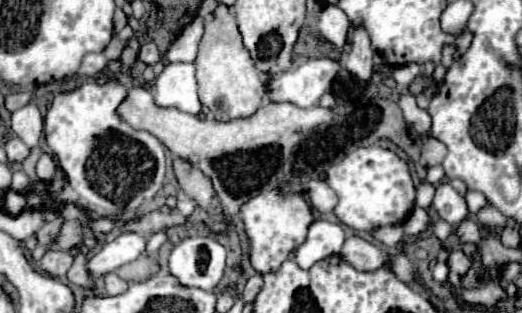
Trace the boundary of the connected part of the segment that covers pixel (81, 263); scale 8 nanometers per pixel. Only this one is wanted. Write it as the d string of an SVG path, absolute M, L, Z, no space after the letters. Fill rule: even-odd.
M83 252L75 254L75 262L67 272L67 280L73 284L79 284L79 286L93 286L93 282L87 276L87 270L85 270L85 254Z

